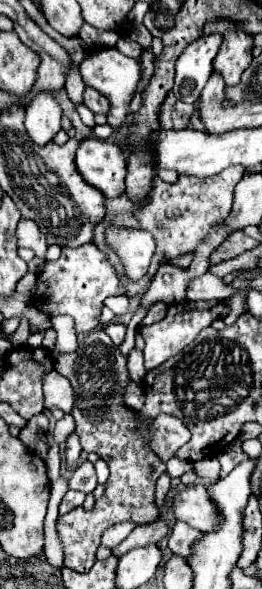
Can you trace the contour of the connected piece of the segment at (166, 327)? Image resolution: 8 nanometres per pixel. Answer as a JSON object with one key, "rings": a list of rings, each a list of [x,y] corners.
{"rings":[[[225,299],[225,301],[185,301],[185,303],[169,305],[165,319],[141,329],[141,335],[145,339],[145,349],[143,349],[145,367],[147,369],[159,367],[169,357],[177,355],[183,347],[187,347],[199,335],[201,329],[209,327],[215,319],[225,319],[229,313],[231,313],[229,299]]]}

